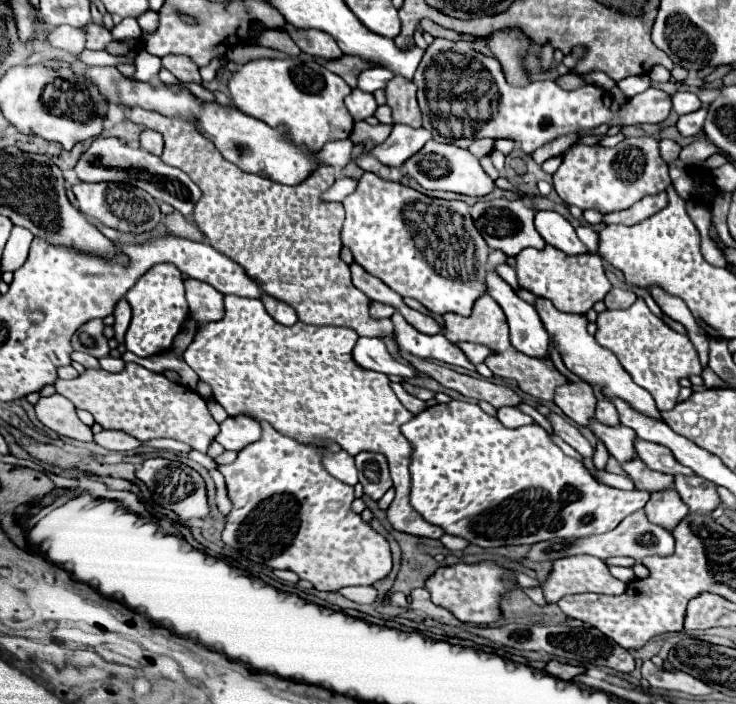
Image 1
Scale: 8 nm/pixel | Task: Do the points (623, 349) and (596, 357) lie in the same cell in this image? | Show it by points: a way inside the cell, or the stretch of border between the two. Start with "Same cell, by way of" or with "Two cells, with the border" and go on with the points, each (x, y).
Two cells, with the border (594, 336), (600, 347), (604, 346), (615, 354), (621, 366), (625, 368), (631, 378), (634, 378), (637, 386), (649, 391), (660, 411)

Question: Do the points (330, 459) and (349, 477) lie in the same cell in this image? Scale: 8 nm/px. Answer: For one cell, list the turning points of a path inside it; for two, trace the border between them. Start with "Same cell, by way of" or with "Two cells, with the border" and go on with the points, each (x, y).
Same cell, by way of (339, 469)

